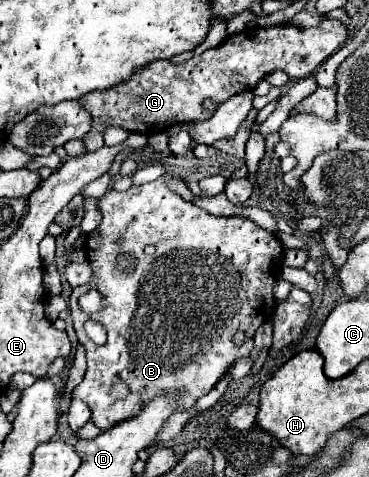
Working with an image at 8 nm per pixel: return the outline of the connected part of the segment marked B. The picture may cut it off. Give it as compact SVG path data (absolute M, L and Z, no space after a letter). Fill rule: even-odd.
M164 174L154 182L132 186L126 192L108 188L108 192L98 198L102 222L86 236L86 258L92 266L94 278L90 284L72 290L68 306L78 340L86 346L88 370L84 380L74 388L72 398L90 406L92 422L100 430L114 426L124 418L132 418L148 398L164 390L178 390L182 394L180 410L192 408L194 402L208 394L236 360L250 354L256 328L272 318L276 306L272 286L280 276L284 258L284 246L278 236L266 232L248 218L220 218L208 214L170 190L166 184L170 178L174 178L174 174ZM118 256L136 258L136 268L122 270L118 266ZM92 288L104 296L106 308L98 314L84 314L78 308L78 296ZM86 320L98 320L106 328L108 342L104 346L98 346L88 338L84 330ZM238 330L246 334L242 346L232 342Z

